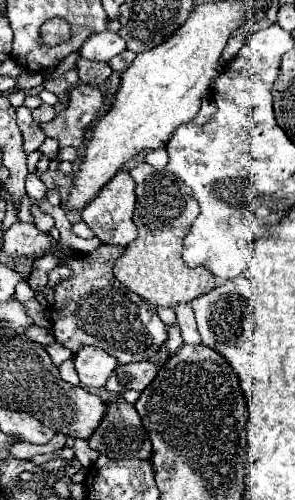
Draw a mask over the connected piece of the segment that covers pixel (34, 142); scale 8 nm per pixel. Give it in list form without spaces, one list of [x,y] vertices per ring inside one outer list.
[[[26,106],[16,108],[16,114],[18,114],[18,128],[24,134],[24,154],[32,154],[40,148],[40,144],[46,140],[46,136],[42,132],[42,128],[32,120],[32,114]]]

